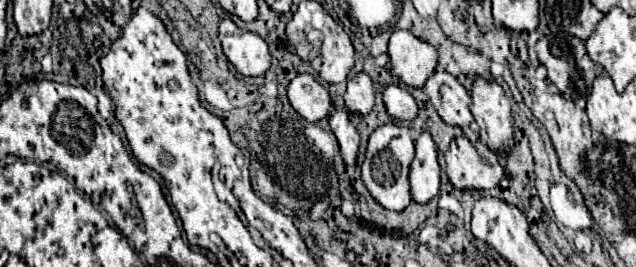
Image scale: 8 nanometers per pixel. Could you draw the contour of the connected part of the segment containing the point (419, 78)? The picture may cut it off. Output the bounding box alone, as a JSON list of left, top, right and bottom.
[389,30,437,88]

